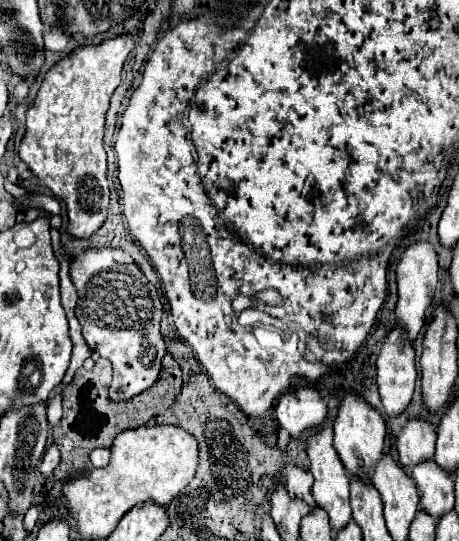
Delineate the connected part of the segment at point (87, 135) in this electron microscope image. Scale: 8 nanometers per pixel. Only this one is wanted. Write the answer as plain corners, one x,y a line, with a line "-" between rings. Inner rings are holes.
132,34
106,38
94,46
78,46
46,72
38,96
26,112
26,134
18,154
28,164
28,168
40,178
40,182
48,186
56,194
56,198
66,202
66,210
70,218
68,232
76,238
90,238
106,220
110,190
106,180
106,150
102,144
104,120
106,120
110,96
120,84
122,66
126,56
132,52
132,48
134,48

